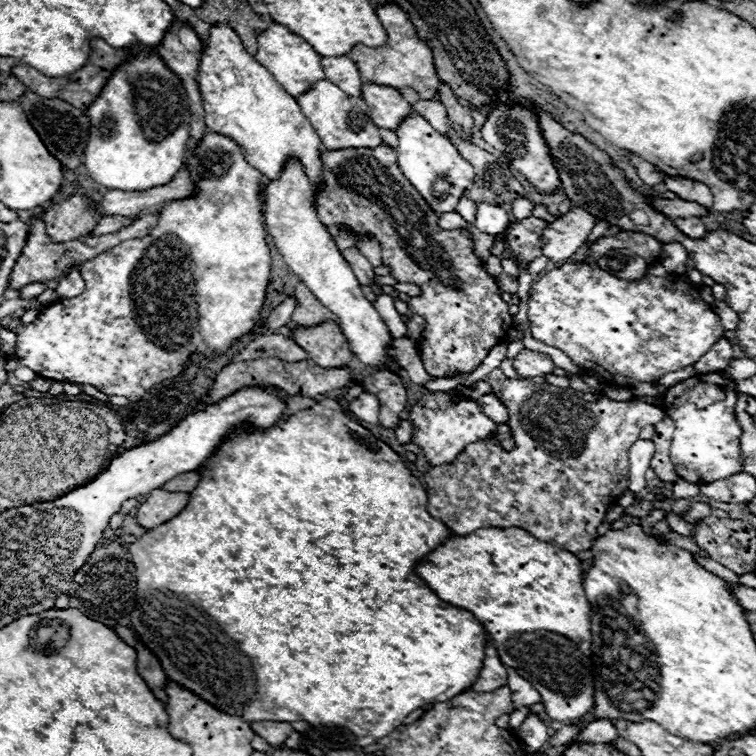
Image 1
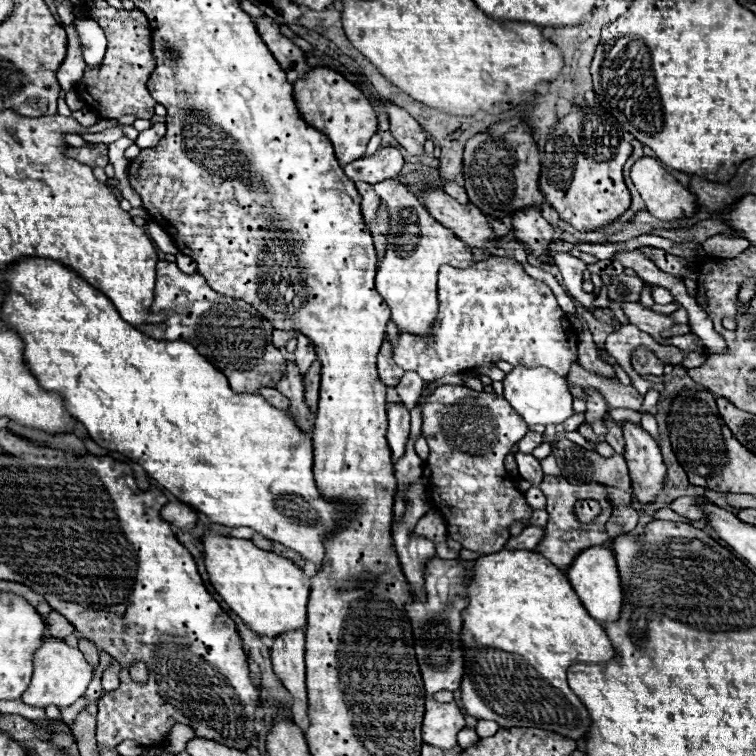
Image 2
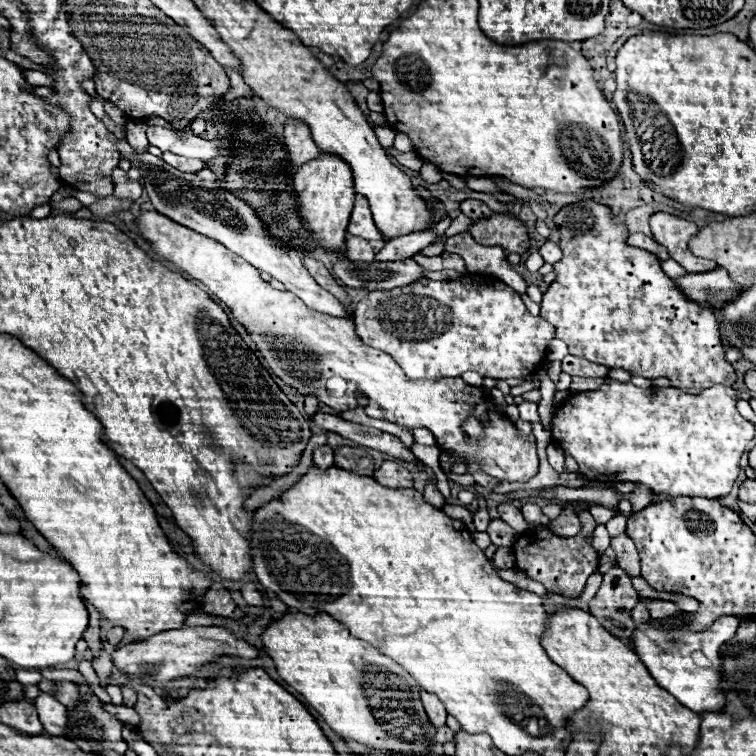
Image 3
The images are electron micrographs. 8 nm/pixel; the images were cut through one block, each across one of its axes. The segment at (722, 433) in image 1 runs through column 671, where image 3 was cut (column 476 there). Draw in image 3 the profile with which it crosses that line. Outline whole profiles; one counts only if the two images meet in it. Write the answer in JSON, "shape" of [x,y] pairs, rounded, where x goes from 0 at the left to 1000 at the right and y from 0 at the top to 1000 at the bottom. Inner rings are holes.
{"shape":[[[188,280],[180,294],[204,333],[230,347],[257,370],[278,378],[278,384],[310,413],[310,421],[328,437],[362,495],[397,521],[415,521],[426,534],[447,545],[474,540],[474,524],[484,524],[489,553],[513,556],[542,569],[566,566],[585,595],[595,601],[614,601],[635,611],[638,622],[659,635],[698,638],[712,627],[706,577],[688,577],[683,563],[667,545],[656,542],[648,521],[638,513],[619,511],[611,500],[585,500],[577,505],[542,503],[513,468],[484,458],[471,444],[463,423],[410,410],[392,389],[360,381],[344,368],[336,352],[304,333],[299,325],[228,294],[209,280]],[[447,511],[455,513],[455,521],[442,519]],[[619,550],[630,550],[640,563],[640,577],[630,590],[622,590],[614,582],[611,558]]]}

